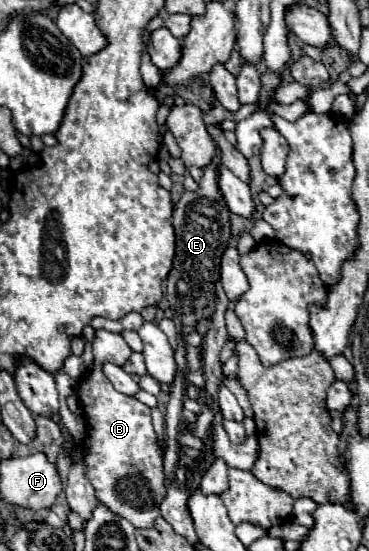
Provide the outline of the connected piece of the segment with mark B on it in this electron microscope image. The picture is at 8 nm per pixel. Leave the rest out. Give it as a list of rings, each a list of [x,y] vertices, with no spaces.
[[[98,329],[96,339],[92,341],[92,355],[94,367],[78,387],[78,399],[82,403],[84,415],[88,417],[88,435],[84,441],[86,477],[96,489],[98,501],[108,507],[108,511],[126,519],[138,529],[150,529],[160,517],[158,507],[166,497],[162,469],[164,453],[152,427],[152,409],[134,397],[118,393],[102,371],[104,363],[124,365],[132,355],[132,349],[126,345],[122,335]]]

